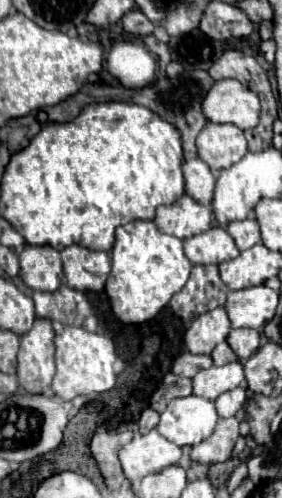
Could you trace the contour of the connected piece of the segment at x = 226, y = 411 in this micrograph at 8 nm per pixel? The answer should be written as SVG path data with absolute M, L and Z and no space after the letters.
M246 384L230 390L230 392L224 392L216 398L216 410L218 410L218 416L220 418L230 418L230 416L236 416L236 412L242 408L246 400Z

